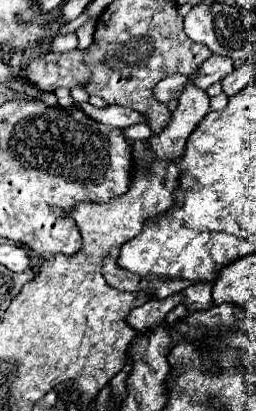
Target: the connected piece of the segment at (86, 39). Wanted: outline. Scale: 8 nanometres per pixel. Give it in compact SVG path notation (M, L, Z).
M89 19L87 23L83 23L83 25L75 31L75 35L77 35L77 39L79 39L77 49L87 49L87 47L93 43L93 31L95 31L95 21L93 21L93 19Z

